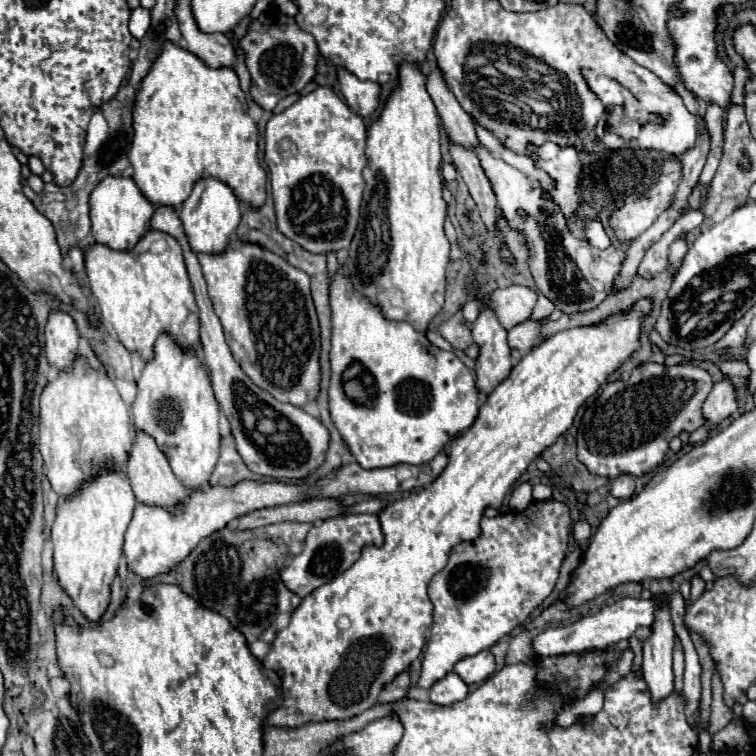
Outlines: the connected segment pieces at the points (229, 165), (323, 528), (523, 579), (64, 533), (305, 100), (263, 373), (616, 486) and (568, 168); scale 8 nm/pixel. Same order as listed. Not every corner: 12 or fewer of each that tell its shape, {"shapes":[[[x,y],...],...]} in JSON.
{"shapes":[[[164,44],[134,104],[134,182],[180,208],[218,178],[258,210],[232,68]],[[374,514],[316,524],[280,572],[308,596],[348,570],[366,544],[382,544]],[[556,500],[482,518],[430,584],[416,686],[492,648],[550,596]],[[124,472],[58,502],[54,574],[90,622],[110,604],[136,498]],[[316,88],[268,120],[276,228],[312,254],[360,220],[366,124]],[[258,244],[198,254],[234,360],[278,402],[320,392],[308,274]],[[618,476],[610,494],[620,500],[632,498],[634,478]],[[552,142],[538,148],[536,164],[558,180],[548,192],[566,218],[576,212],[576,148]]]}

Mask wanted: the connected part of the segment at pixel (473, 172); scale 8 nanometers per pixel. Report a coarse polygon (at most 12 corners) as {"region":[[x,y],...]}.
{"region":[[450,144],[452,164],[462,174],[490,232],[498,230],[496,196],[470,152]]}

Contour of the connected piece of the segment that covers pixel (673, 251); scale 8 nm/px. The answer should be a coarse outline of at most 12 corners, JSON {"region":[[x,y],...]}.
{"region":[[684,236],[670,246],[668,266],[678,266],[684,258],[688,244]]}

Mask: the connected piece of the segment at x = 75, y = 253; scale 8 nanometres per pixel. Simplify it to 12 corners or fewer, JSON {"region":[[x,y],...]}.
{"region":[[78,246],[68,250],[74,272],[84,270],[84,252]]}

